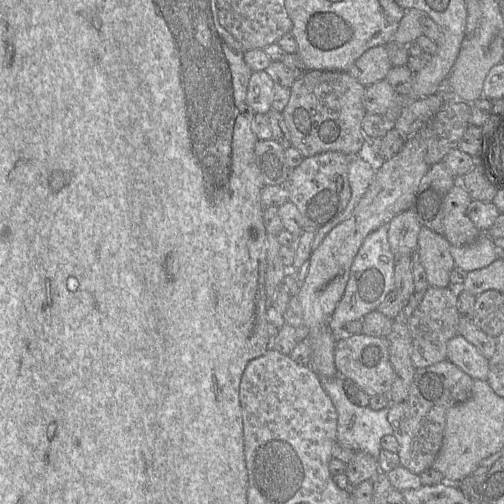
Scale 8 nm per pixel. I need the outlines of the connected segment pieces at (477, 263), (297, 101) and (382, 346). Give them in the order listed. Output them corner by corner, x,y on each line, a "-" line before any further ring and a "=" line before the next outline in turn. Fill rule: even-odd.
482,234
476,241
462,247
450,246
455,266
471,272
484,268
498,259
497,246
488,235
=
310,70
296,79
290,88
289,102
282,112
292,146
304,158
330,151
357,156
366,142
366,136
362,131
362,121
367,113
363,105
365,88
346,71
=
361,333
338,338
334,361
338,375
355,383
368,396
389,393
395,373
390,362
389,345
385,337
373,337

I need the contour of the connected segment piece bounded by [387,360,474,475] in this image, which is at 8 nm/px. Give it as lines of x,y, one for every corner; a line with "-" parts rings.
443,360
431,366
416,369
408,397
400,403
390,404
387,416
393,428
393,435
399,444
397,454
400,458
401,466
418,475
431,467
442,446
446,412
471,397
473,381
473,378
449,360

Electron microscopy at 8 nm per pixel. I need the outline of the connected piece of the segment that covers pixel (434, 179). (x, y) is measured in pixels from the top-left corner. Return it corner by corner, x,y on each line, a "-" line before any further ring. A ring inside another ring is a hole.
443,161
430,166
409,208
414,211
421,226
444,235
443,216
446,197
457,181

